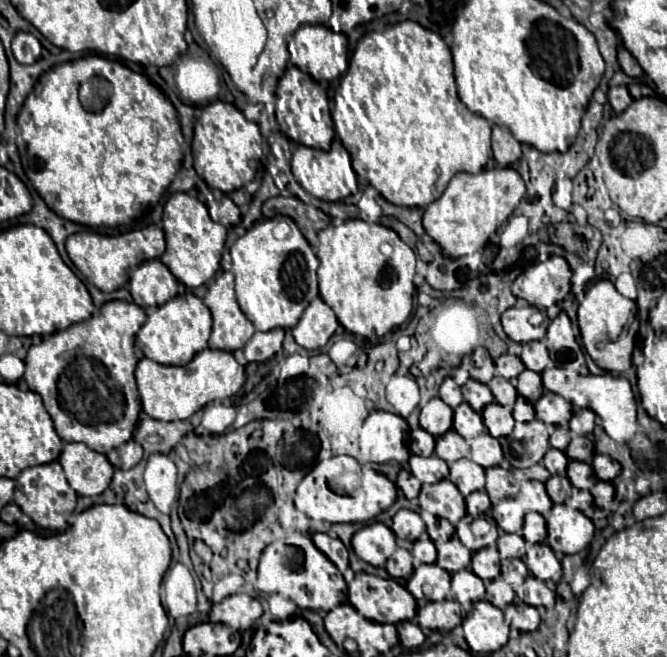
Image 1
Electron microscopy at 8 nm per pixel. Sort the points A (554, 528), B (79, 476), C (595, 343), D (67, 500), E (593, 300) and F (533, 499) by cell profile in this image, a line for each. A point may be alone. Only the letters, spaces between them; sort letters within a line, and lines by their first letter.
A
B
C E
D
F

